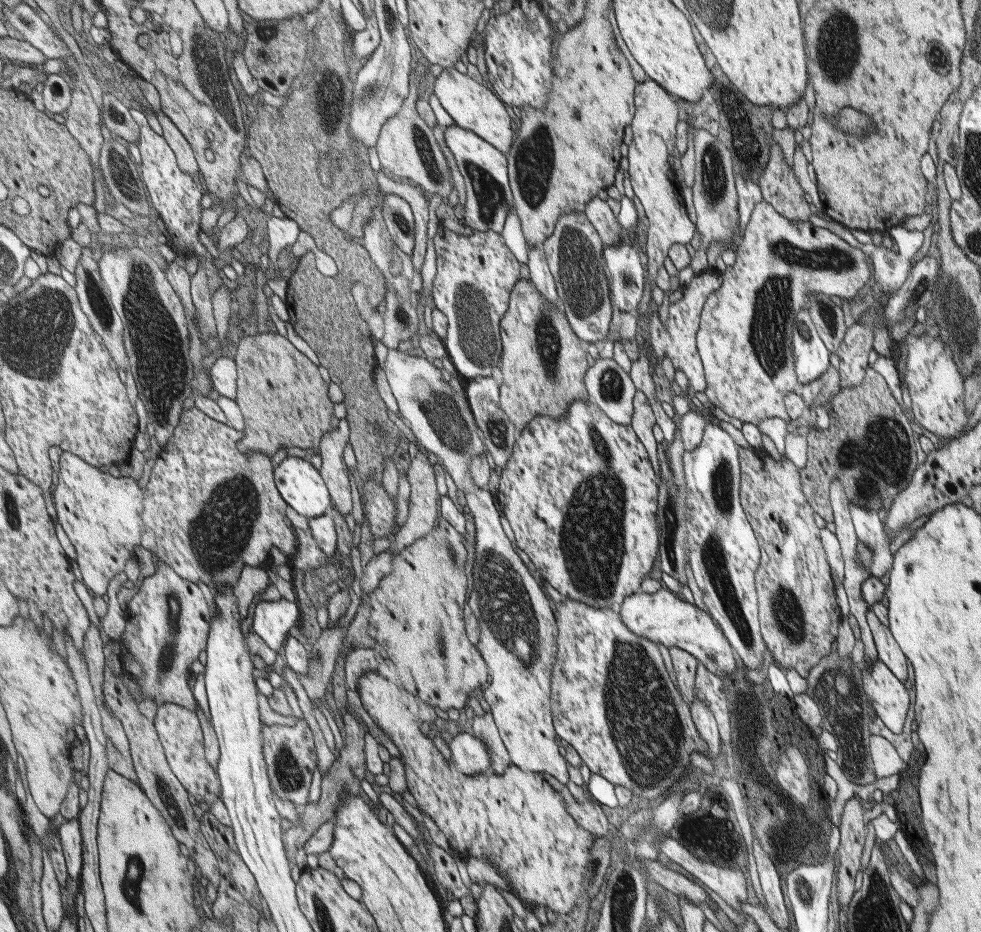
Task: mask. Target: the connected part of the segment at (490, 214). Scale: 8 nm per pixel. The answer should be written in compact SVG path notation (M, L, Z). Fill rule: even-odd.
M456 125L447 128L445 139L446 146L453 154L458 169L465 180L467 201L464 205L464 220L476 231L503 233L508 214L510 213L510 210L516 206L510 183L509 160L507 160L507 155L500 152L497 147L493 146L490 142L487 142L487 140L481 139L475 132L460 128Z

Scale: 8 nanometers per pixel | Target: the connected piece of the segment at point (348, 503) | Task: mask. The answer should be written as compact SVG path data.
M342 418L336 428L324 434L318 450L322 458L320 471L331 491L333 507L342 515L353 512L353 488L349 466L345 464L345 448L349 440L349 422Z

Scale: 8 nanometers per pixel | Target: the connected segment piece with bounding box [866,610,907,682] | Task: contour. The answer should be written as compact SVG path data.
M870 610L866 615L866 623L870 628L877 658L898 679L901 679L901 682L905 681L907 678L907 662L905 662L905 656L901 654L901 650L897 648L897 644L892 638L888 626L883 626Z

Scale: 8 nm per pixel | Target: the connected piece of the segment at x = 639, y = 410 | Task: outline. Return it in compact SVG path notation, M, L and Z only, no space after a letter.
M638 390L635 391L632 400L632 417L629 426L635 431L639 437L642 445L649 454L648 458L655 458L653 460L653 468L657 466L657 450L659 446L652 433L653 425L655 424L655 417L653 416L651 407L649 406L647 397Z

